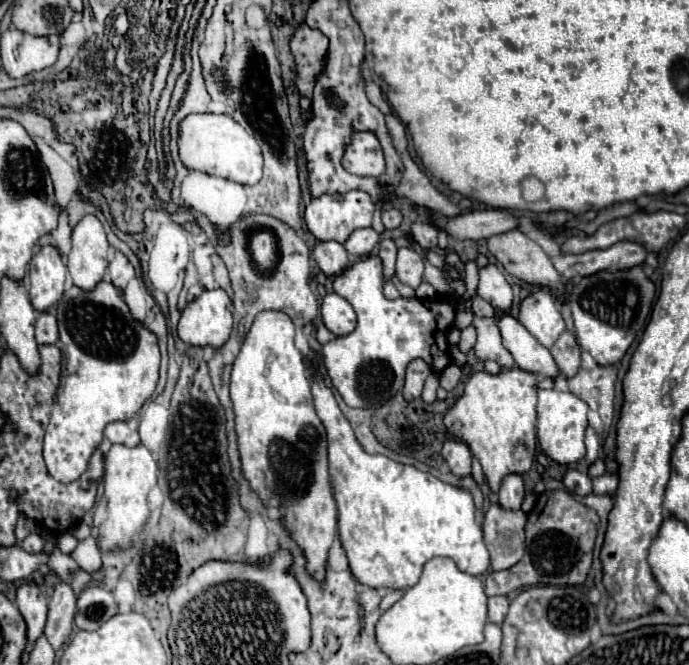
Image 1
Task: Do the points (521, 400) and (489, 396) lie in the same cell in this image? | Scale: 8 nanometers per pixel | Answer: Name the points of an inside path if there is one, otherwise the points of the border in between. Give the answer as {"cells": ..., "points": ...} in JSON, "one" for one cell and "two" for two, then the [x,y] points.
{"cells":"one","points":[[504,403]]}

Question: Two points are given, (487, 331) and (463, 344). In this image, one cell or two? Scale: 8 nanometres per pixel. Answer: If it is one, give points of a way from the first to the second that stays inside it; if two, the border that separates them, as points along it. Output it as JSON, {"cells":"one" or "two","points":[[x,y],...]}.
{"cells":"two","points":[[471,327],[475,328],[475,332],[477,333],[477,339],[472,350],[472,353]]}

